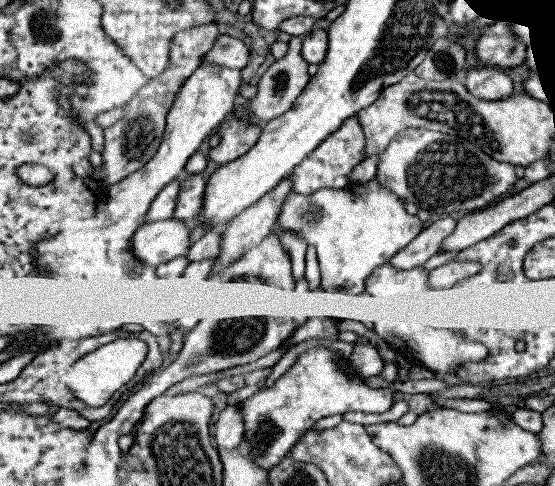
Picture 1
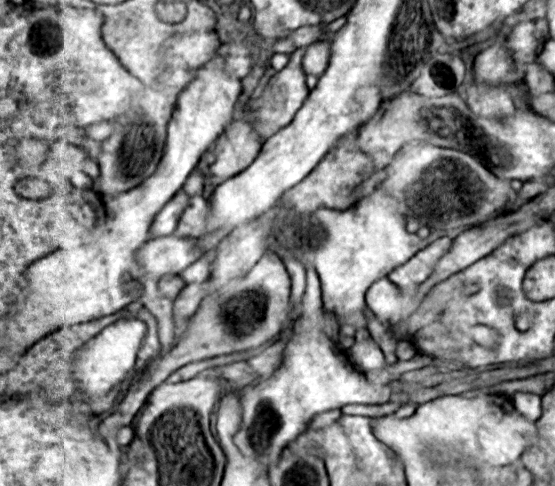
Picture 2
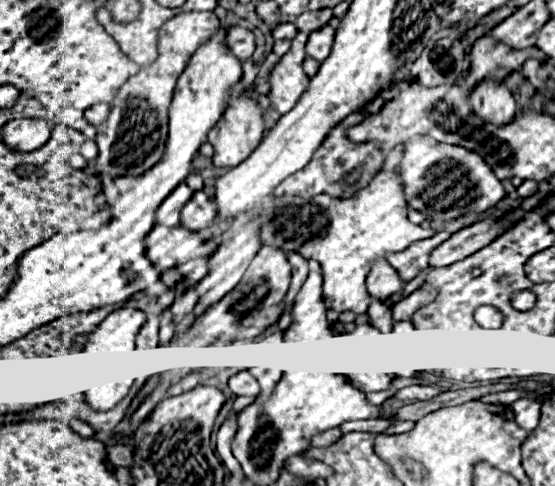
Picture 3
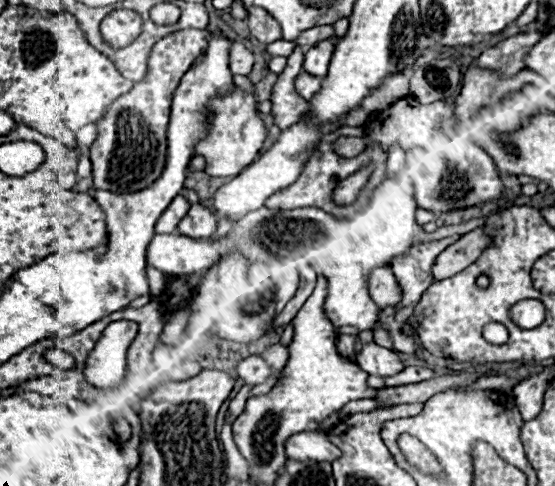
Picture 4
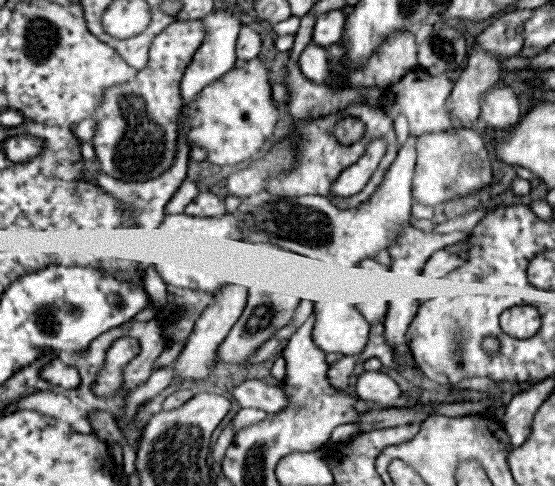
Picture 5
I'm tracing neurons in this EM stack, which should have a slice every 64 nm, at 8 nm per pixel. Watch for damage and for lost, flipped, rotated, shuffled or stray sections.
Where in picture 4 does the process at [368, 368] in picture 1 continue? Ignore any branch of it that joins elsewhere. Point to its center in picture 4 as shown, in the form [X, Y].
[375, 360]

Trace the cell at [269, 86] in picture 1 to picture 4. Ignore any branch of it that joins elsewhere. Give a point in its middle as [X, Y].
[289, 108]

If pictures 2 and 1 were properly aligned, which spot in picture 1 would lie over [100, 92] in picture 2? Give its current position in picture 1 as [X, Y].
[100, 81]

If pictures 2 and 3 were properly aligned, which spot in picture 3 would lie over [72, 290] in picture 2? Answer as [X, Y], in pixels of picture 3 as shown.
[72, 279]

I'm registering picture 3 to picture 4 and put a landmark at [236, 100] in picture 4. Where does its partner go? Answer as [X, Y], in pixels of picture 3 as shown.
[241, 83]

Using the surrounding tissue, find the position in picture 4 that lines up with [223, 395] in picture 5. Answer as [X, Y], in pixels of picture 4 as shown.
[229, 371]

